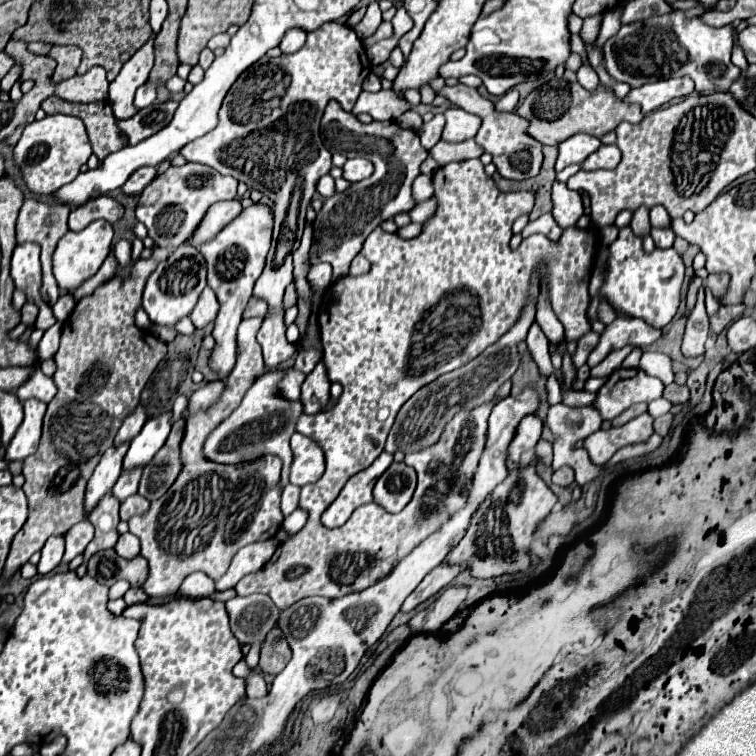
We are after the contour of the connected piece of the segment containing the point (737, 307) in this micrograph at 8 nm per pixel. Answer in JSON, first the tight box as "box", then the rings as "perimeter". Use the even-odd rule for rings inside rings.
{"box":[711,302,747,334],"perimeter":[[[743,302],[733,304],[733,306],[723,306],[715,316],[711,316],[711,330],[715,334],[719,334],[721,330],[725,330],[733,320],[737,320],[743,312],[747,310],[747,306]]]}

